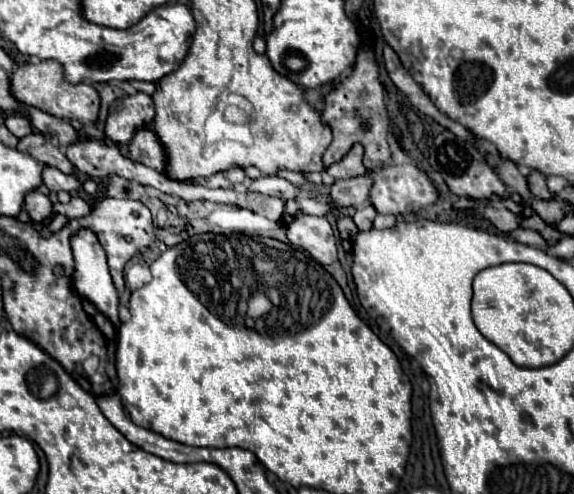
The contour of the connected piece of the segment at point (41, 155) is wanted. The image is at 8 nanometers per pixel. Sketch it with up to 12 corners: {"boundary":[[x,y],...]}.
{"boundary":[[41,132],[21,138],[17,150],[65,174],[73,164]]}

